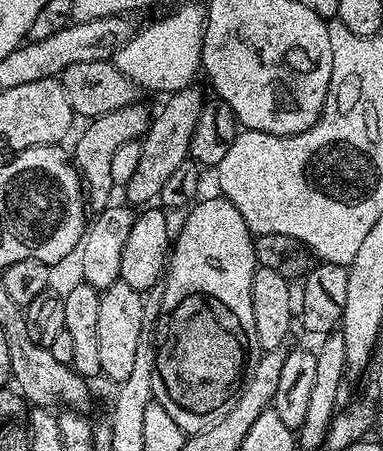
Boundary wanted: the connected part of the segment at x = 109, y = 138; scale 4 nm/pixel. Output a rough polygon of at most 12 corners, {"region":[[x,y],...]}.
{"region":[[136,102],[94,117],[73,163],[92,209],[116,187],[114,152],[147,131],[152,109]]}

